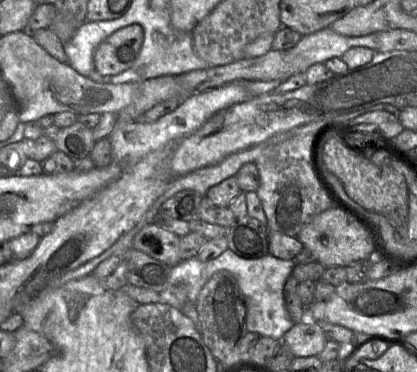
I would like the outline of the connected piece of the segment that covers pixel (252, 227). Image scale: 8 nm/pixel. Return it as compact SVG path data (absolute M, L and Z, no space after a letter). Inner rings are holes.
M246 215L227 228L228 249L245 259L256 259L269 253L269 230L259 220Z

